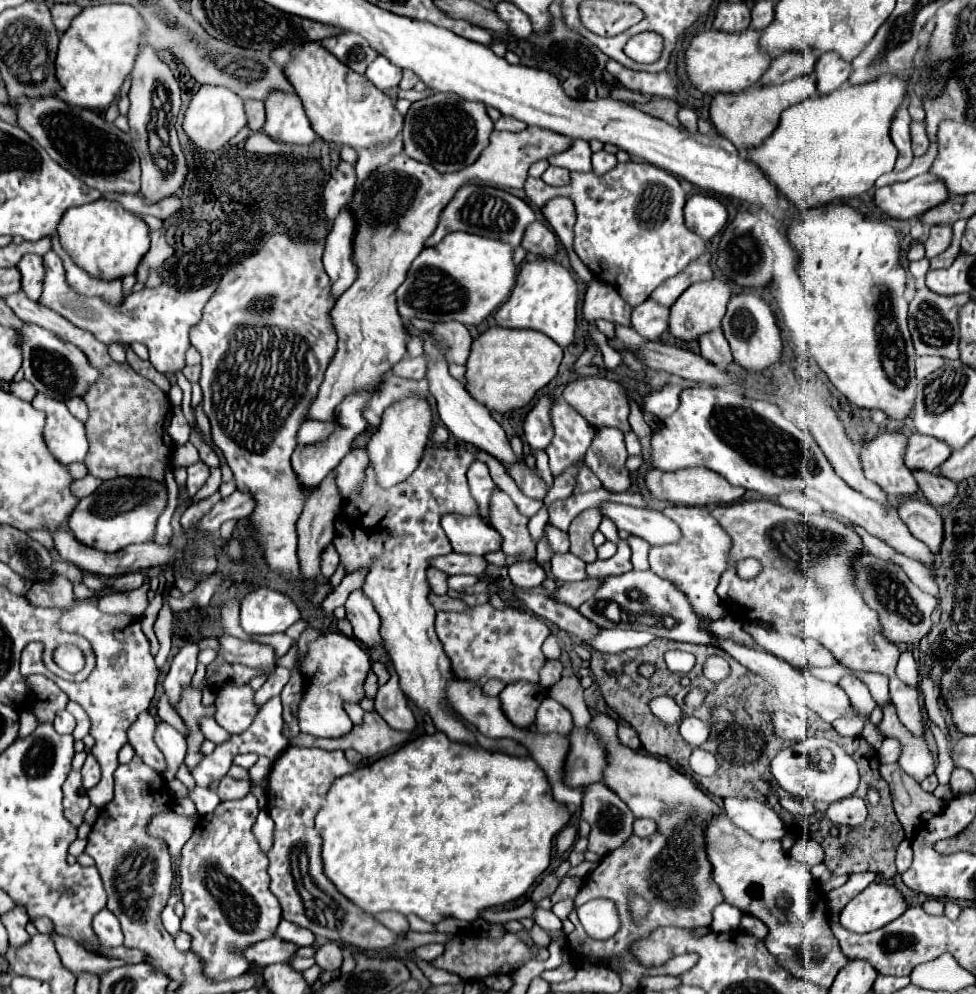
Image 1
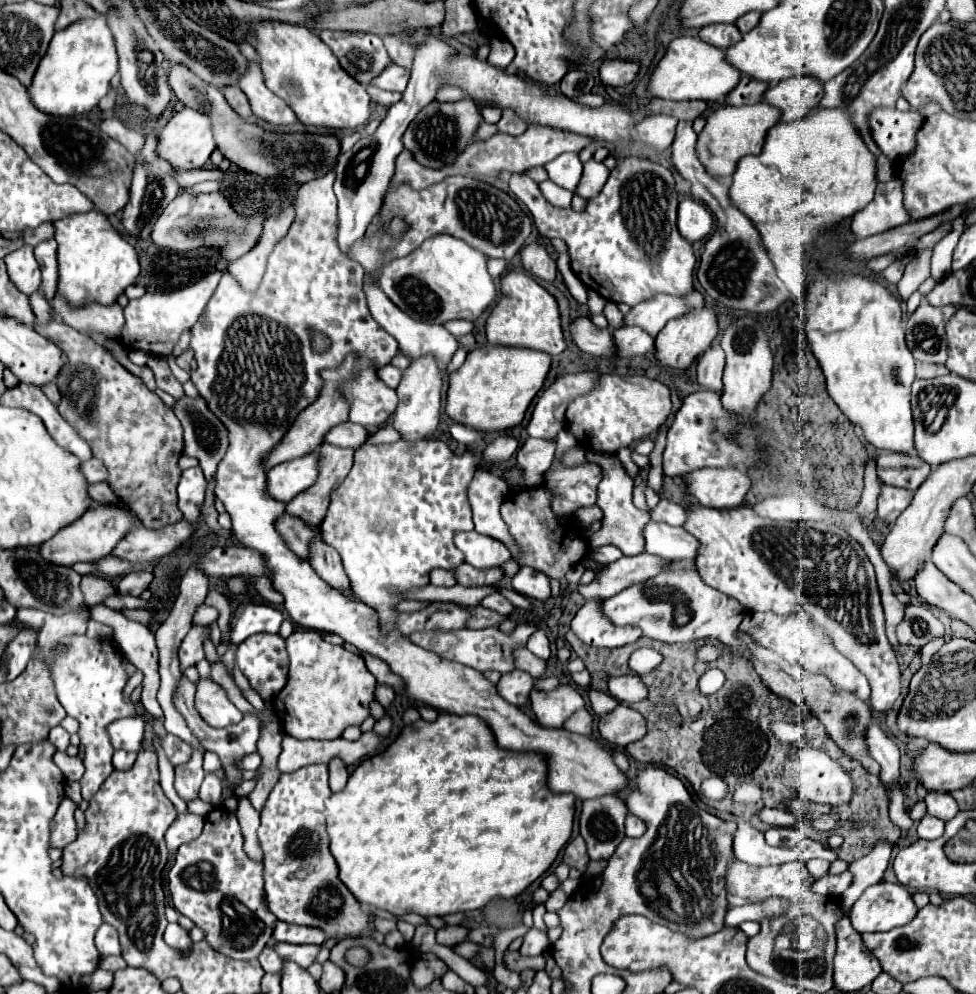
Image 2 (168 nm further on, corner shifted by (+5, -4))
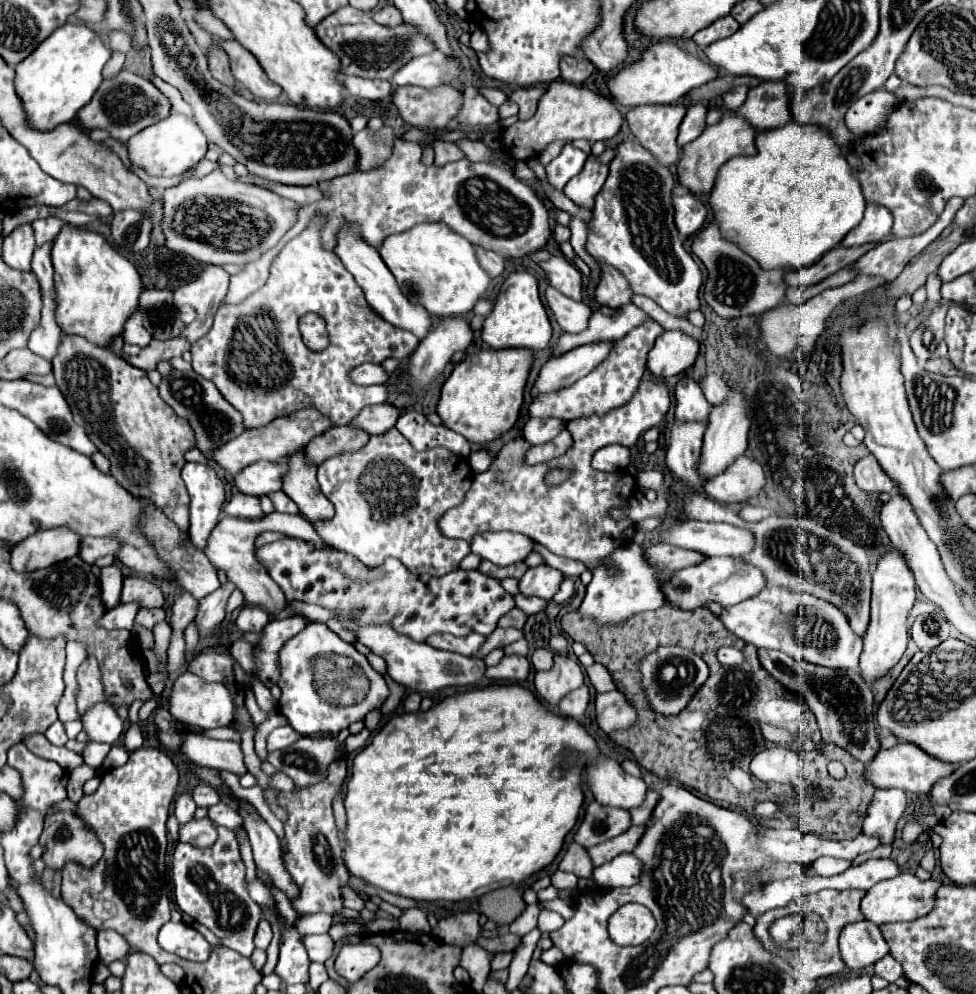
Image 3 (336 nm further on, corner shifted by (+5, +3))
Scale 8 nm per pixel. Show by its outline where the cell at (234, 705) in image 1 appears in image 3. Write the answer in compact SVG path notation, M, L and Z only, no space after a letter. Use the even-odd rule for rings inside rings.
M190 671L182 673L174 681L174 687L170 693L170 713L174 719L188 725L198 725L202 729L216 729L232 723L232 711L234 711L232 697L222 683L208 683L204 679L198 679L198 675Z

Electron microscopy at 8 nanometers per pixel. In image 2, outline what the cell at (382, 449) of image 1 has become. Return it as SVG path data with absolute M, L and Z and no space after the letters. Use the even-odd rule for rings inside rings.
M424 354L422 358L414 358L410 366L402 372L402 382L396 388L400 404L394 412L394 428L400 430L402 438L408 442L416 442L428 438L438 426L438 412L440 412L440 394L442 394L444 378L438 370L438 360L432 354Z

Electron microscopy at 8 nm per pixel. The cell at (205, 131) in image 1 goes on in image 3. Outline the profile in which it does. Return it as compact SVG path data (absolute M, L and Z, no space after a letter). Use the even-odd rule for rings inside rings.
M172 111L166 119L146 127L142 133L134 135L128 141L130 159L136 165L144 167L148 175L156 177L174 177L188 171L206 155L206 151L208 151L208 139L202 133L202 129L192 119L176 111Z

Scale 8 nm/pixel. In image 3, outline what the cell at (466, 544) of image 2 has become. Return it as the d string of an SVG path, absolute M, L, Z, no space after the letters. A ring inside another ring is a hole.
M484 531L474 535L470 547L474 555L480 555L494 565L512 565L524 561L524 557L532 551L532 541L520 533Z

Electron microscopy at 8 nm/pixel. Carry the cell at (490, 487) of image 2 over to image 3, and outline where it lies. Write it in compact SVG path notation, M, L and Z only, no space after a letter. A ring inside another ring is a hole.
M534 543L534 553L540 553L544 563L562 571L566 577L580 577L582 571L586 571L586 565L584 563L578 563L578 561L572 561L572 559L566 559L566 557L560 557L560 555L554 555L550 553L546 547Z

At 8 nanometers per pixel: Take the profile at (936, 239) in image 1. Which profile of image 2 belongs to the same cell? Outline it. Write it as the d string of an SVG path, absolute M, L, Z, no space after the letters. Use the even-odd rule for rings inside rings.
M924 250L924 252L918 252L914 256L914 260L910 260L906 264L904 276L898 282L898 296L900 296L900 300L906 302L910 298L910 294L916 292L918 286L930 276L930 256L932 256L932 250Z

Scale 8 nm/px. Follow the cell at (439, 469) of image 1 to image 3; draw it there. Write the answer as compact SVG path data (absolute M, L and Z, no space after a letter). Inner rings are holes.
M392 427L392 429L386 431L384 435L374 435L374 437L370 437L370 441L368 441L362 449L358 449L358 451L354 451L354 453L336 455L336 457L324 461L324 463L318 467L318 483L320 483L320 489L322 489L322 493L334 503L336 515L334 515L330 521L326 521L326 523L318 523L318 525L316 525L316 531L318 531L318 535L326 541L326 545L330 545L330 547L334 547L334 549L338 549L338 551L342 551L342 553L354 555L354 557L356 557L360 563L364 563L366 567L378 567L378 565L384 563L384 559L396 557L406 569L420 569L420 571L424 571L426 575L446 575L446 573L454 571L454 569L458 567L458 563L470 553L470 543L468 543L468 541L462 541L462 539L450 539L450 537L442 535L442 531L438 531L438 519L440 519L448 509L460 505L460 503L466 499L466 491L468 491L470 485L472 485L472 477L474 477L474 475L472 475L472 469L470 469L470 465L468 465L468 461L466 461L464 457L452 453L452 451L446 449L446 447L434 447L434 449L426 449L426 451L416 451L416 449L410 445L410 441L408 441L398 429Z

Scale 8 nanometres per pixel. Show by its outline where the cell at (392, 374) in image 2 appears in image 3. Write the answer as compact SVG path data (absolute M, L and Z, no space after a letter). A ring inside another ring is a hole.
M374 363L360 365L352 369L350 375L352 375L352 381L358 385L384 385L390 381L390 373L384 371L382 365L374 365Z

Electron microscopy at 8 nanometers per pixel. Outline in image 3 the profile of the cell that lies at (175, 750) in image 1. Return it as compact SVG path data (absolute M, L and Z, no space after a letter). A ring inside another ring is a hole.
M186 735L180 753L198 767L226 769L234 775L244 775L246 765L242 761L240 745L234 741L218 741L202 735Z

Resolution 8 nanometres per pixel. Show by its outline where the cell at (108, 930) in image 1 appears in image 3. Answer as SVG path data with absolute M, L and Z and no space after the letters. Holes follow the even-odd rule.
M114 929L98 931L98 951L100 951L100 961L104 965L108 965L108 963L112 963L116 959L126 957L128 951L130 951L130 945Z

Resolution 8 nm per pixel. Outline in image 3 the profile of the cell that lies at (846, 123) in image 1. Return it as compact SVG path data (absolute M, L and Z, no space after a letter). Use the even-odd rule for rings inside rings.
M790 121L778 129L766 129L756 135L756 155L732 157L720 167L710 205L722 229L722 235L752 255L762 269L802 269L816 263L826 251L836 247L844 235L856 227L864 215L866 199L862 187L842 157L840 147L818 125L798 125Z

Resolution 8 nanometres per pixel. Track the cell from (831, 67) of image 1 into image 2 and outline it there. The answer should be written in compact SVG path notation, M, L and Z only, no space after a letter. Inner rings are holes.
M788 78L764 92L764 102L782 112L782 122L796 122L804 118L818 106L818 98L822 98L822 86L818 86L814 78Z

